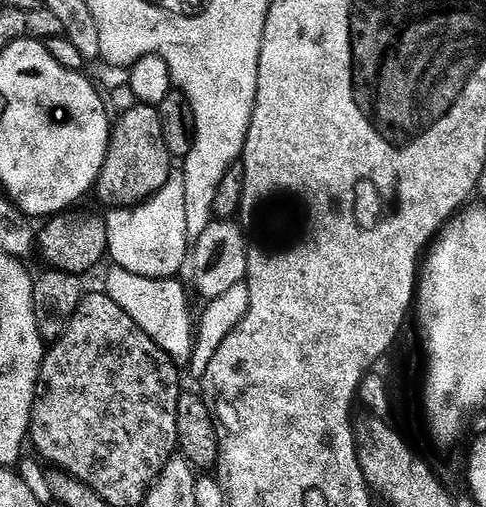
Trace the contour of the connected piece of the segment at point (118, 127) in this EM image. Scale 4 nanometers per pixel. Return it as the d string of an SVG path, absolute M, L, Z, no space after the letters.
M133 104L132 109L127 109L120 115L119 121L114 122L111 131L111 141L107 145L105 163L99 172L97 194L107 207L130 207L156 193L171 178L173 172L173 158L165 143L165 134L162 131L161 115L154 105Z

